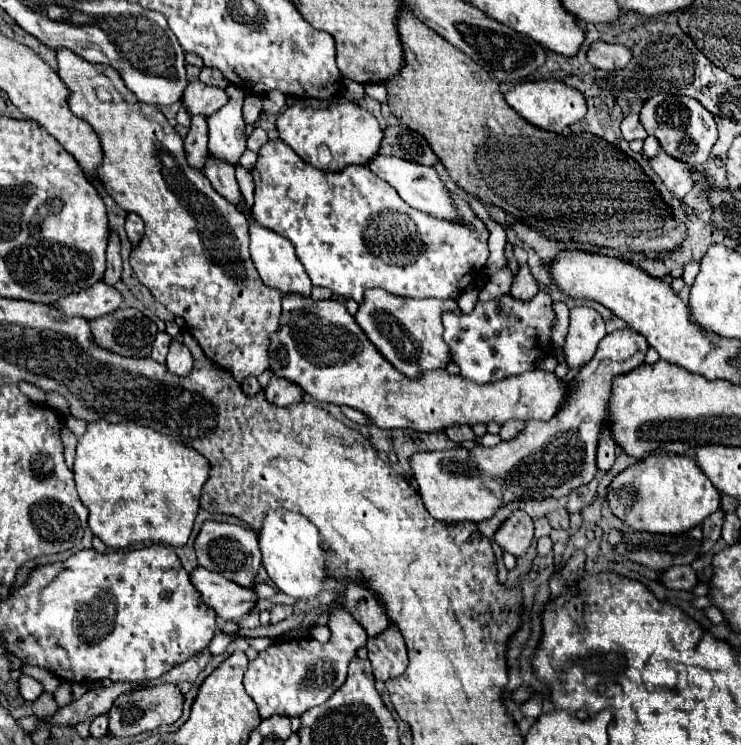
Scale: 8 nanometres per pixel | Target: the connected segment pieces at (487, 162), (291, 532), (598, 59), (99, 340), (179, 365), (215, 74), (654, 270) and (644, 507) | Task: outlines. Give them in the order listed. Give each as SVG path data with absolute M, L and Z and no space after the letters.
M407 9L399 15L399 33L405 51L405 67L397 77L385 83L389 93L387 105L403 125L425 135L449 177L461 189L503 209L507 215L555 241L607 245L621 253L661 253L675 251L687 239L685 225L679 225L675 217L671 217L669 207L635 159L591 133L557 135L529 125L505 103L499 85L481 65L465 57L465 53L449 45L443 37L437 37L433 29L417 21Z
M275 509L271 511L263 527L259 531L259 549L263 557L263 567L269 575L269 579L277 585L279 591L285 595L291 595L295 599L305 597L317 597L323 589L323 581L327 581L325 575L325 551L319 543L319 533L311 525L309 519L295 515L287 509Z
M593 43L587 53L587 59L591 65L595 65L597 69L607 69L607 71L627 67L631 57L633 53L629 51L629 47L609 45L609 43Z
M117 309L91 323L93 339L99 347L121 357L143 359L151 355L157 325L137 309Z
M173 341L167 353L167 369L179 377L185 377L193 369L193 357L181 341Z
M203 67L203 69L201 69L199 79L201 79L205 85L213 85L213 87L221 87L221 89L225 89L225 87L229 85L229 81L225 81L225 77L221 77L221 71L209 69L209 67Z
M645 257L645 259L639 263L639 267L641 267L645 273L649 273L651 277L655 277L655 279L661 279L661 277L665 277L665 275L669 273L669 269L667 269L661 261L651 259L651 257Z
M649 455L611 481L607 503L631 529L649 533L685 533L685 529L703 523L705 517L719 509L721 495L693 457Z

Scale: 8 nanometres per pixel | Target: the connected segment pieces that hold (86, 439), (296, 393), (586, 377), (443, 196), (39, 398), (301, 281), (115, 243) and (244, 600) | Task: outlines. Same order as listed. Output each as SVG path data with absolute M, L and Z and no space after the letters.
M87 423L75 455L75 485L89 505L89 527L109 547L141 541L183 547L199 511L199 495L209 461L193 447L137 423Z
M273 377L271 383L265 389L265 399L273 405L285 407L285 405L293 405L293 403L301 403L303 399L303 391L293 385L291 381L283 381L279 377Z
M629 327L613 331L601 339L591 363L575 375L565 403L549 421L529 419L521 437L501 441L493 447L455 447L447 451L417 453L411 465L427 511L445 525L463 521L481 523L511 501L529 497L561 499L577 487L587 485L597 473L597 433L611 399L611 383L615 377L637 369L647 349L649 343L641 333Z
M377 155L367 167L375 175L385 179L389 185L393 185L397 189L397 193L403 197L403 201L407 201L411 207L415 207L415 209L419 209L419 211L435 217L435 219L441 219L441 221L463 223L463 217L459 215L459 211L455 207L455 201L449 195L449 189L439 179L439 175L437 175L437 171L433 167L401 161L399 157L383 157L383 155Z
M21 381L21 383L19 383L19 389L21 389L29 399L33 399L35 403L45 403L45 391L41 391L37 385L29 385L29 383Z
M251 221L251 225L249 225L249 233L251 233L251 259L257 267L263 283L271 289L281 291L281 295L309 297L311 281L309 281L309 275L305 273L305 267L295 257L293 245L289 245L289 241L277 237L277 233L269 233L269 229L261 229L261 225L257 225L255 221Z
M111 233L107 247L107 271L103 275L103 283L115 285L121 279L121 255L119 255L119 237Z
M197 567L191 573L195 589L199 589L201 599L217 611L225 621L239 621L243 615L251 613L257 605L257 593L253 587L245 589L219 573Z

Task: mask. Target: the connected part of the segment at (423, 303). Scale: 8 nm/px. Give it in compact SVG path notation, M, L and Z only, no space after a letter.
M371 289L369 293L365 293L365 305L359 307L355 321L357 325L363 329L363 333L367 335L367 339L377 347L377 351L401 373L405 373L411 379L419 379L425 371L429 369L443 369L451 363L451 351L449 345L443 341L443 323L441 323L441 315L445 311L451 313L459 313L461 309L457 307L457 301L437 301L437 299L405 299L405 297L397 297L391 293L385 293L385 289Z

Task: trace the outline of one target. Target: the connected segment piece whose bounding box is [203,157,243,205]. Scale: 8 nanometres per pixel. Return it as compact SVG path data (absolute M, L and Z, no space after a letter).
M209 157L203 173L221 197L225 197L233 205L243 203L243 195L239 191L237 179L235 179L235 167L233 165L225 165L225 163L213 161L213 157Z

